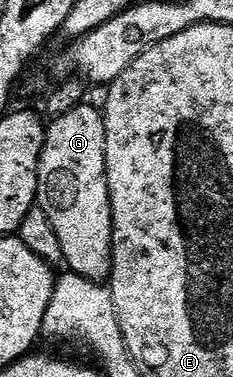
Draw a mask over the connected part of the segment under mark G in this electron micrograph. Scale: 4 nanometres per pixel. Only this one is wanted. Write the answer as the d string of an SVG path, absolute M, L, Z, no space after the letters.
M82 104L48 123L43 152L37 161L36 205L47 212L47 220L59 236L64 265L74 274L104 283L113 267L113 209L105 175L102 111Z

